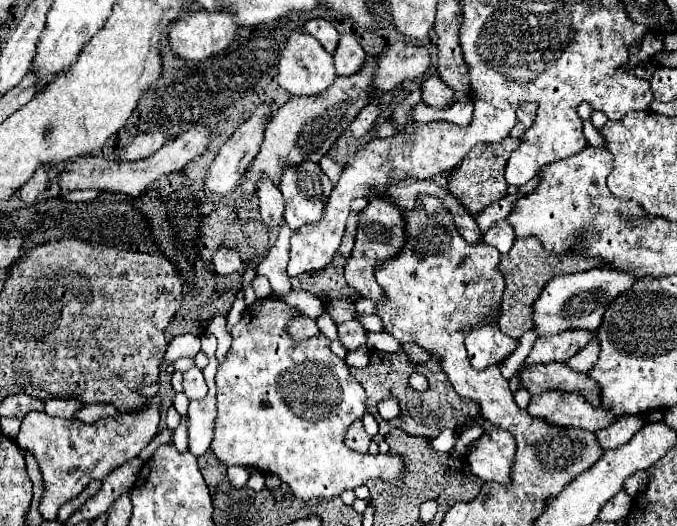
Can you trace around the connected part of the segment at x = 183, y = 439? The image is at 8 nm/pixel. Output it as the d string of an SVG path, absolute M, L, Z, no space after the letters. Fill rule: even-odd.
M186 415L182 417L180 425L178 425L176 431L174 431L174 447L176 447L180 453L184 453L184 451L188 449L188 419L186 419Z

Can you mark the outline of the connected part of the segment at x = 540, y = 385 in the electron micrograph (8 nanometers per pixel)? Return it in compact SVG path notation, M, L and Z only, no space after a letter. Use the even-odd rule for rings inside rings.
M542 363L532 365L520 375L520 385L530 391L530 395L538 395L546 389L564 389L564 391L580 391L586 399L598 405L598 387L586 375L572 371L564 363Z

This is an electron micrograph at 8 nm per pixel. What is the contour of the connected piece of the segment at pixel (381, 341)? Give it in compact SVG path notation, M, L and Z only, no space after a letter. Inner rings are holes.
M368 331L368 341L366 341L366 345L370 347L370 349L380 349L380 351L388 351L388 353L394 353L394 351L398 351L400 349L400 343L396 341L396 339L392 337L392 335L388 335L388 333L370 333Z

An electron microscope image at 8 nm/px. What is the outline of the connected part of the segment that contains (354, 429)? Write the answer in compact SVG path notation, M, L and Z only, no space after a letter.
M354 421L354 425L348 429L346 433L346 445L358 453L368 453L368 445L370 445L370 437L364 431L362 421Z

